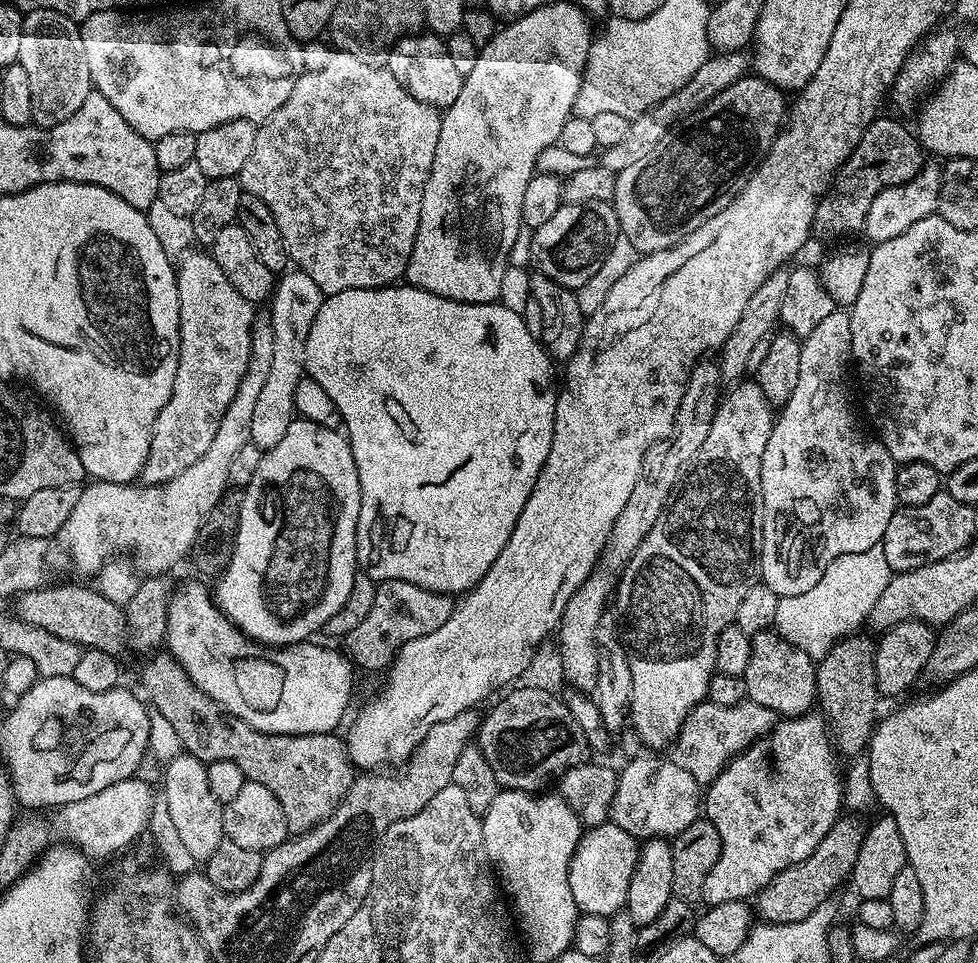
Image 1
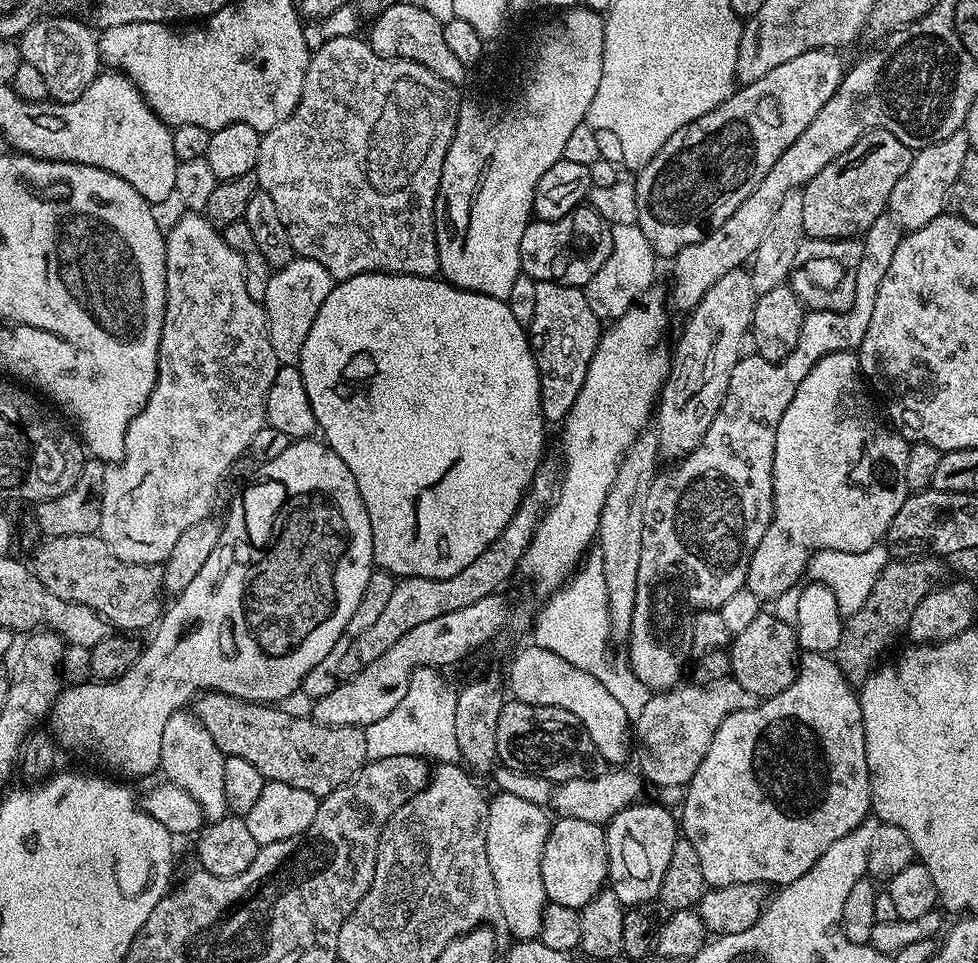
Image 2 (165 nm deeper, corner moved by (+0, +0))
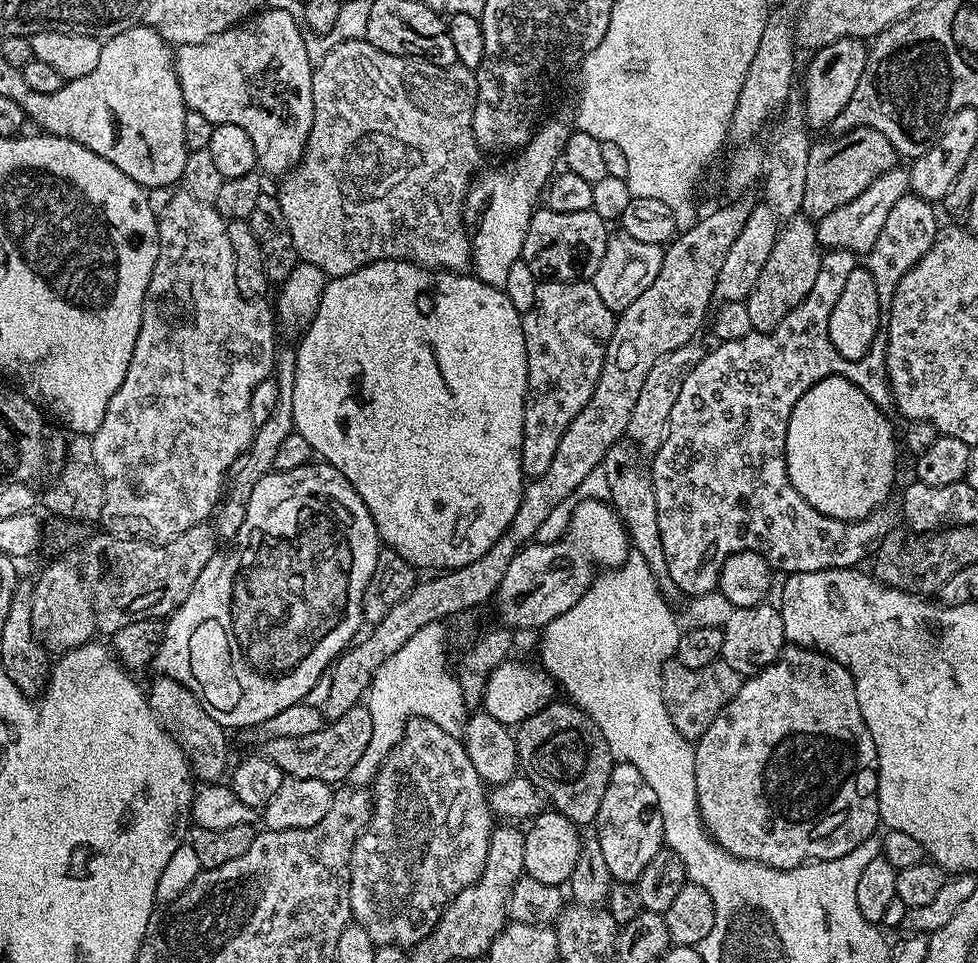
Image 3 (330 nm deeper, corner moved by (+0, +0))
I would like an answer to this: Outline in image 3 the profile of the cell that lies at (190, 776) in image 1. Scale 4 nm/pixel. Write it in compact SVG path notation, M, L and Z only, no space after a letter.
M160 674L155 677L152 689L147 689L148 704L154 710L156 717L160 719L164 729L167 730L175 740L180 743L188 762L192 766L193 773L201 776L201 781L216 782L229 767L228 764L228 740L226 729L204 709L203 702L184 684L179 684L174 678Z

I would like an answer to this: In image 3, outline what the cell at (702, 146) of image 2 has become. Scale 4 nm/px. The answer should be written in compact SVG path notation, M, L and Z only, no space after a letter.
M839 40L830 42L825 48L815 49L813 56L816 57L809 62L808 69L804 72L804 112L808 115L806 124L812 130L827 129L834 122L834 118L842 114L842 106L846 106L846 102L850 102L851 96L854 95L854 89L858 86L858 78L862 78L862 70L866 66L868 48L864 40Z

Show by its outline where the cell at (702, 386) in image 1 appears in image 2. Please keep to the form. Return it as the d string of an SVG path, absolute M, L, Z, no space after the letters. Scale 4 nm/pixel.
M743 267L731 268L726 274L722 274L722 278L718 278L718 282L714 282L714 286L710 286L710 290L706 290L706 294L703 298L697 302L696 307L691 309L687 313L688 321L684 324L684 329L680 332L680 341L676 344L676 352L671 353L670 359L672 362L672 368L668 372L668 380L664 383L664 388L660 392L660 398L658 401L658 409L654 418L655 424L654 431L658 442L660 443L661 457L668 459L668 462L676 462L681 458L688 456L695 448L702 442L702 438L706 434L706 430L710 430L710 422L714 422L714 418L718 414L718 410L722 406L722 402L726 398L726 390L728 389L728 383L730 382L730 374L734 374L734 366L740 361L742 353L745 351L744 340L746 344L746 337L749 335L752 326L752 315L754 314L754 306L756 305L757 293L752 285L752 273L745 270Z

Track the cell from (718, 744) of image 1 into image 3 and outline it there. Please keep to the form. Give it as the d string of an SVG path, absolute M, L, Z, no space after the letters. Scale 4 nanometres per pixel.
M724 659L716 660L710 666L702 666L698 670L690 670L690 666L682 666L675 662L664 665L664 701L668 707L670 718L678 730L690 741L697 741L700 735L708 729L710 722L718 718L718 714L738 694L742 677L734 666Z

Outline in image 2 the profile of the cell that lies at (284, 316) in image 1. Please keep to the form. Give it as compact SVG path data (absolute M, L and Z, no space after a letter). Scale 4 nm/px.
M293 257L286 266L275 269L269 275L262 303L268 322L270 344L281 365L296 364L299 361L302 345L313 326L314 318L335 285L336 281L320 262L304 257Z

